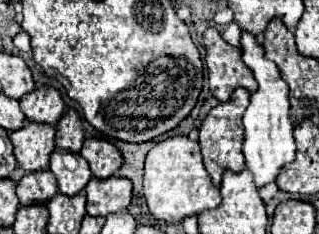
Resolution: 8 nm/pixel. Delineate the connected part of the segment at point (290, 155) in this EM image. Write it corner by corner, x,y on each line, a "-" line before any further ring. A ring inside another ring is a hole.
242,33
242,59
252,69
258,89
250,95
250,105
244,113
244,161
246,169
254,175
256,187
264,187
272,181
276,181
282,167
294,161
296,143
292,137
292,123
290,123
290,103
288,103
288,89
286,81
282,81
276,65
268,61
262,55
262,45
258,45
258,39
254,35

